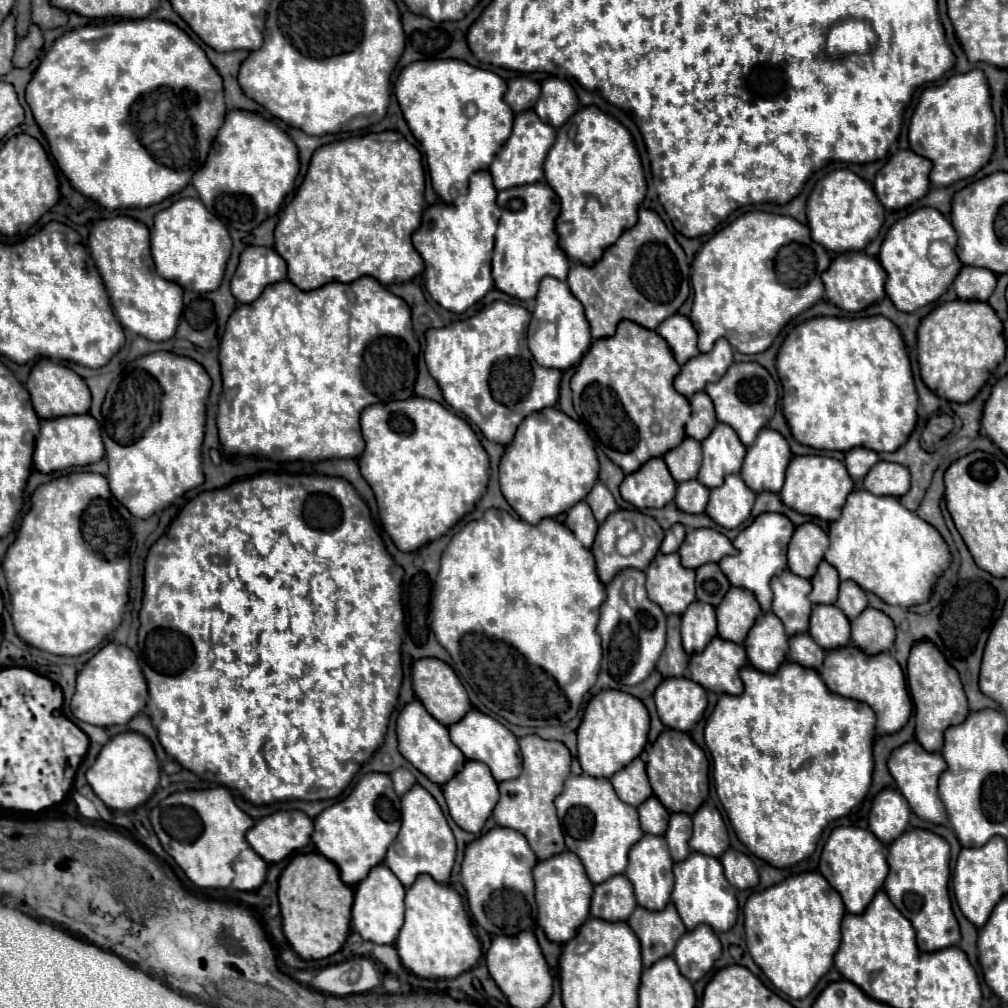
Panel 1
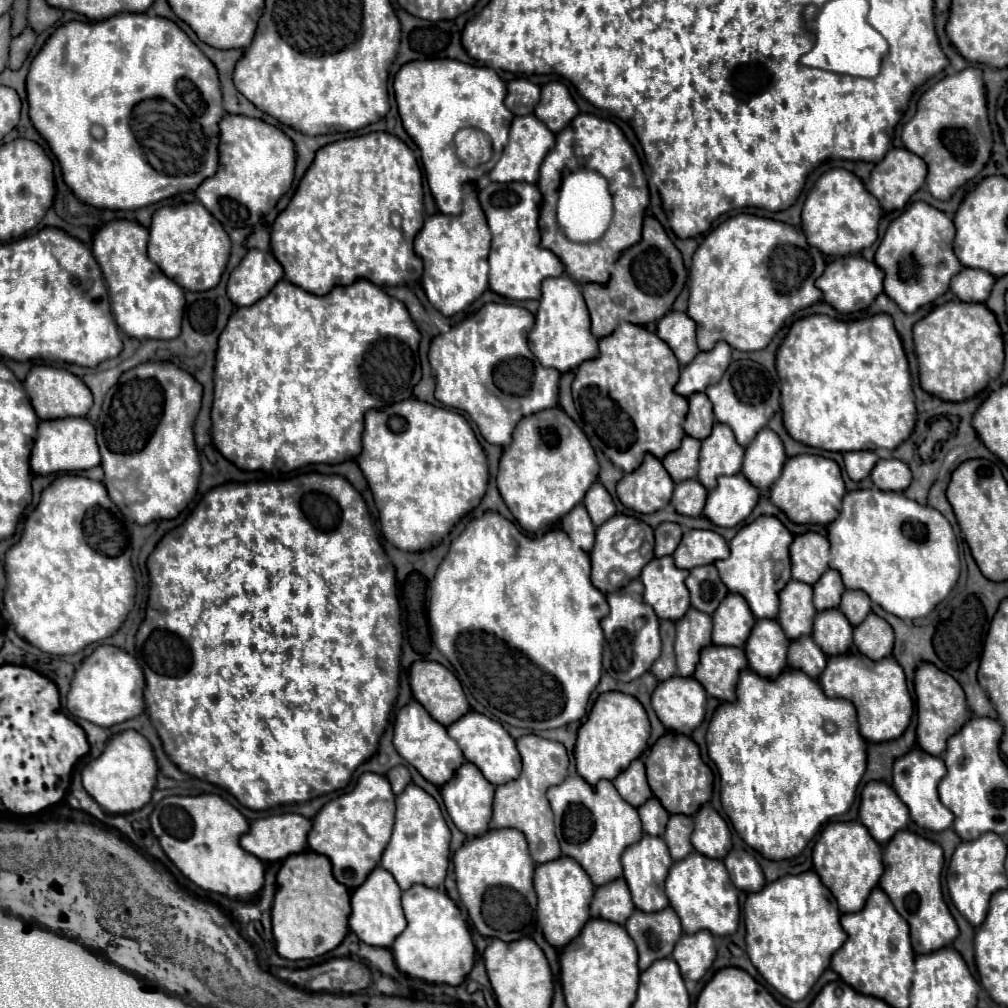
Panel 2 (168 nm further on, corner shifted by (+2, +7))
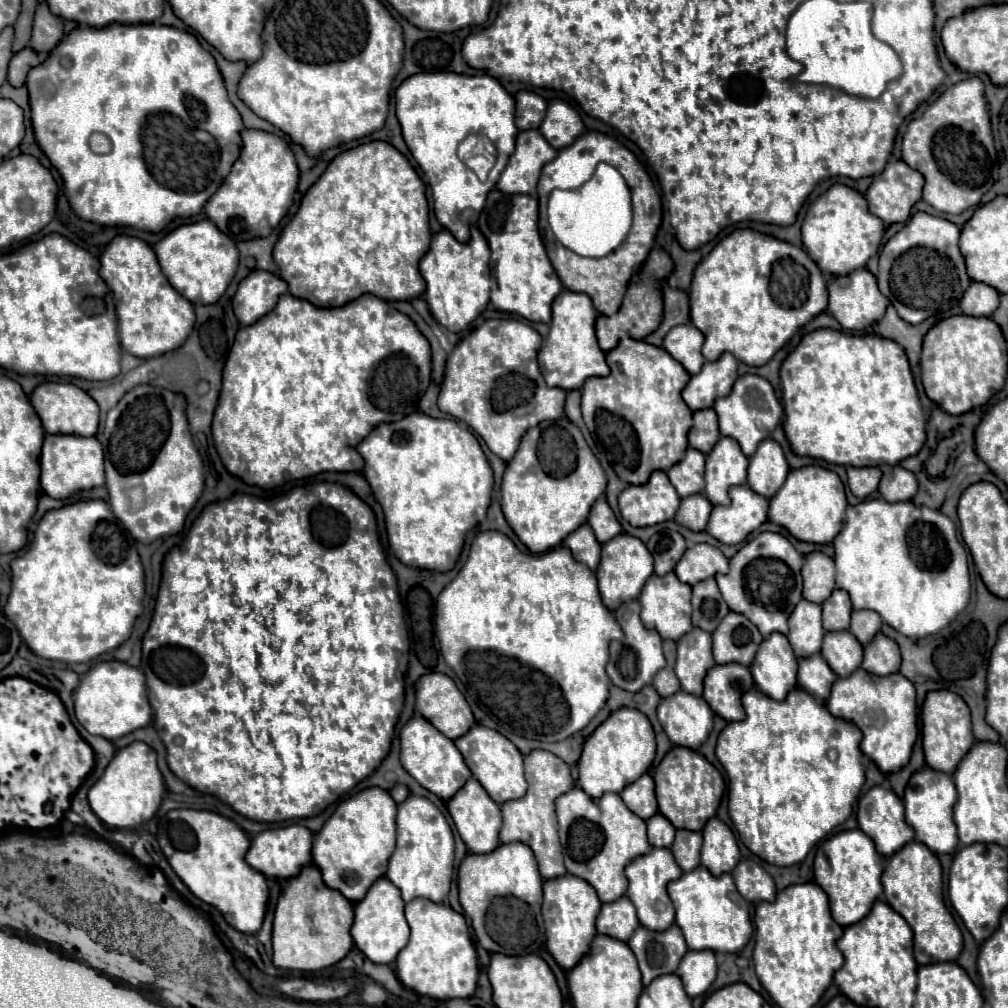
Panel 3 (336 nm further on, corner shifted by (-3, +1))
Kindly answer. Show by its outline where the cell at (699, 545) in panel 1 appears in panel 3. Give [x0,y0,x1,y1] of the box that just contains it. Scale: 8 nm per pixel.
[675,545,729,585]

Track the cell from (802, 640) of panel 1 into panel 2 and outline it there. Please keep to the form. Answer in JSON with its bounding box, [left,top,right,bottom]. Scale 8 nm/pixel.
[788,635,826,679]

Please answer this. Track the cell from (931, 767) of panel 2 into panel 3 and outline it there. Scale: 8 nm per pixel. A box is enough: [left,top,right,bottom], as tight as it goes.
[905,767,959,855]

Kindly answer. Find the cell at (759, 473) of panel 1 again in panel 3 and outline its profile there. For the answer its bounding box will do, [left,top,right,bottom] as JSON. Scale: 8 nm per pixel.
[747,439,789,499]

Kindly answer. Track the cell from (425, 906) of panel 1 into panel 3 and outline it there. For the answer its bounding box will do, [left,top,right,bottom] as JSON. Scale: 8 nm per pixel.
[395,899,477,999]

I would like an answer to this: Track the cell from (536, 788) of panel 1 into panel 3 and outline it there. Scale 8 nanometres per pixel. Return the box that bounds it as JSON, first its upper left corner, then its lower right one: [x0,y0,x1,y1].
[501,751,573,879]

